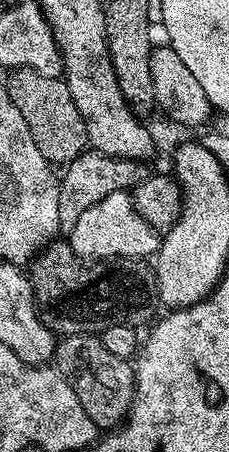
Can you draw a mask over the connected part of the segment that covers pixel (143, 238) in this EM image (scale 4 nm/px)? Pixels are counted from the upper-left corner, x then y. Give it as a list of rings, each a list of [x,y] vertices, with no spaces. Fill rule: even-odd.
[[[128,192],[112,193],[107,199],[99,199],[95,207],[87,207],[79,215],[79,223],[68,230],[67,240],[75,255],[90,262],[102,259],[149,259],[161,247],[161,237],[157,230],[151,228],[135,211],[132,196]]]

